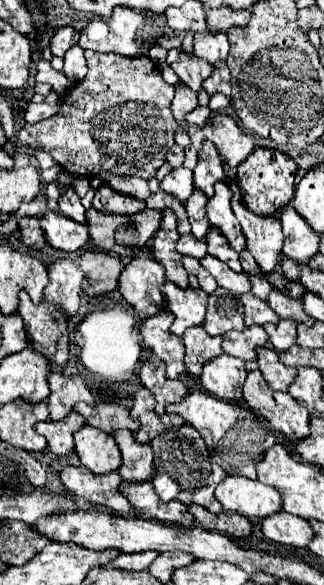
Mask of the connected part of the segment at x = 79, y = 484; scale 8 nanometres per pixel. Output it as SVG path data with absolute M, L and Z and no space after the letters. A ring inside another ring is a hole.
M67 465L61 473L59 479L63 483L63 487L77 495L83 497L89 503L95 505L107 505L113 511L117 511L119 515L125 515L131 505L129 501L121 495L121 475L119 473L105 473L105 475L95 475L91 473L87 467L73 467Z

